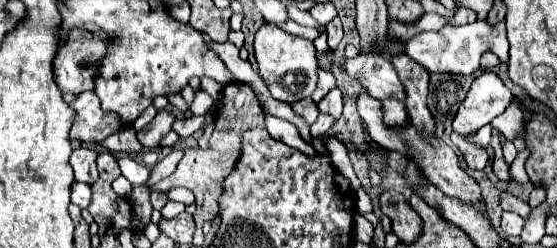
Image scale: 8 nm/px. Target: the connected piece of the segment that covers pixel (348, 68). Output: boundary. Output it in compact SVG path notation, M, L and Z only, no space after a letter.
M327 49L325 53L317 51L317 63L321 69L323 67L331 69L333 65L339 65L349 77L353 77L375 99L385 99L385 97L397 97L401 101L405 99L405 91L397 77L395 67L379 55L361 53L353 59L349 59L349 57L335 59L335 51Z

